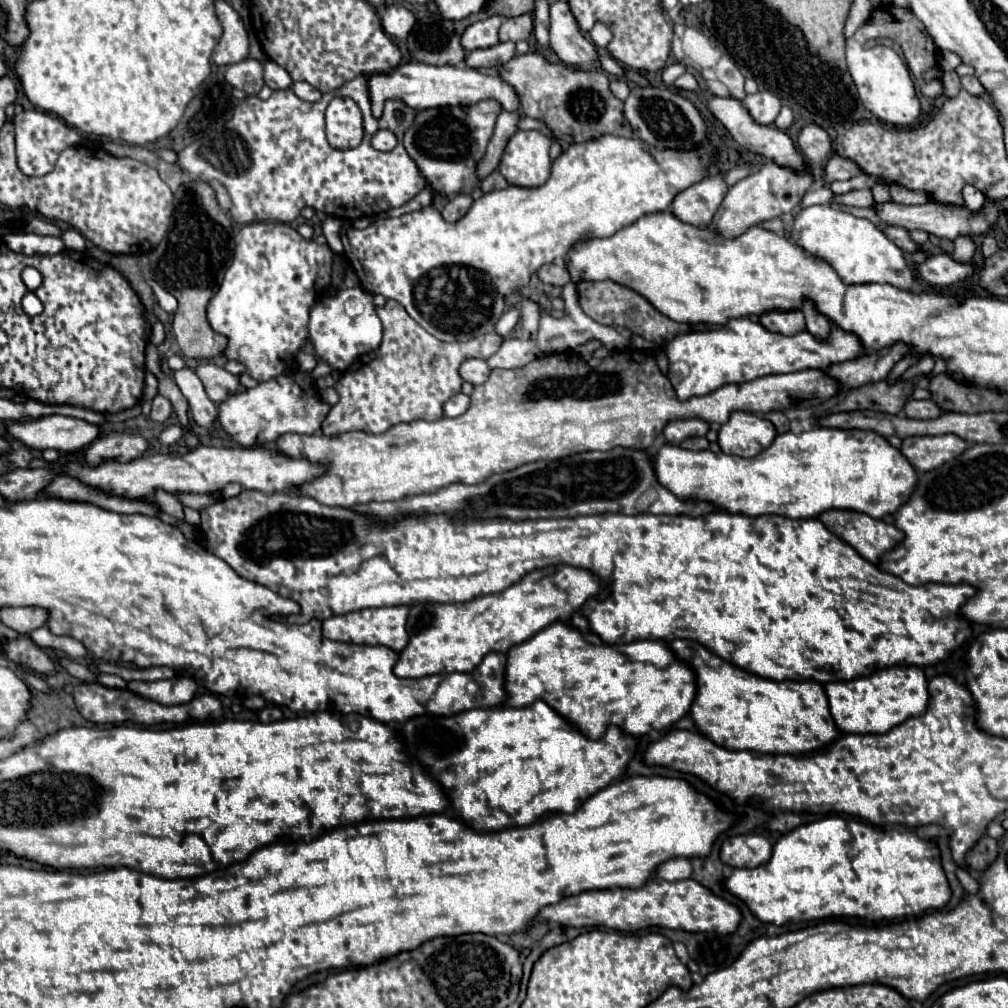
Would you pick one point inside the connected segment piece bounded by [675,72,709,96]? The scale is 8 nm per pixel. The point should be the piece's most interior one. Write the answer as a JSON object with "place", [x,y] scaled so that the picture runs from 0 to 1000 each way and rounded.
{"place":[683,81]}

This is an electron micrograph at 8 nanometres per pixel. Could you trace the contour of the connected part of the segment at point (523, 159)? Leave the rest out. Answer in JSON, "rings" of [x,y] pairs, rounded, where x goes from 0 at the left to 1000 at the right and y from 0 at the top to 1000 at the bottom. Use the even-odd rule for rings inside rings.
{"rings":[[[515,129],[503,143],[495,171],[507,185],[533,187],[543,181],[547,169],[547,139],[533,129]]]}

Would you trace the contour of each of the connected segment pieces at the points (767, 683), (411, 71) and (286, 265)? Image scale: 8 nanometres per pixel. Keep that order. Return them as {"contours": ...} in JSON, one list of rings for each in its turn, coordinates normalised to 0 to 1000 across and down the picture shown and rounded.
{"contours":[[[[672,633],[672,635],[662,637],[662,641],[680,661],[684,659],[686,665],[689,667],[691,690],[686,698],[686,712],[691,724],[699,728],[699,732],[707,732],[711,740],[719,740],[721,744],[751,744],[757,748],[797,748],[797,746],[813,744],[814,740],[820,740],[822,736],[826,736],[826,732],[834,730],[834,726],[830,724],[824,712],[818,685],[813,677],[807,677],[807,675],[769,677],[769,675],[753,673],[713,653],[709,647],[705,647],[703,643],[688,635]]],[[[404,62],[386,71],[370,73],[364,77],[364,89],[368,97],[370,113],[376,117],[382,99],[398,99],[410,109],[434,107],[434,105],[467,105],[477,99],[493,99],[501,109],[515,109],[515,95],[493,73],[481,73],[463,65],[426,65],[418,62]]],[[[243,222],[233,234],[231,260],[205,304],[209,325],[227,335],[221,349],[225,357],[239,359],[255,379],[289,367],[293,351],[307,335],[307,310],[328,280],[328,262],[324,242],[303,238],[287,222]]]]}

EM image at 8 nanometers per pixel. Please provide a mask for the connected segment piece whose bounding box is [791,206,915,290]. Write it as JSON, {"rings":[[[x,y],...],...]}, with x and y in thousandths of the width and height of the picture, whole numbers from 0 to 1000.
{"rings":[[[803,204],[789,214],[785,226],[785,238],[799,246],[803,252],[816,256],[838,282],[862,282],[862,280],[878,280],[886,282],[894,288],[904,288],[906,284],[906,268],[898,260],[896,250],[862,218],[850,216],[842,210],[836,210],[826,204]]]}

